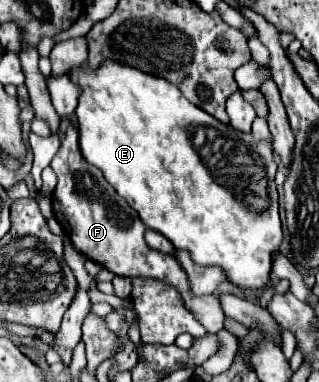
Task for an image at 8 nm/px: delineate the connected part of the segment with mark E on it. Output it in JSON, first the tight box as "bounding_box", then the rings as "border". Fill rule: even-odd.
{"bounding_box":[68,61,282,289],"border":[[[102,61],[98,69],[82,63],[72,67],[68,77],[80,87],[76,117],[82,157],[104,173],[106,181],[130,203],[142,223],[170,239],[176,249],[190,251],[196,263],[222,267],[228,281],[244,289],[266,285],[272,267],[270,257],[282,241],[274,185],[276,161],[270,145],[258,145],[250,133],[238,133],[230,125],[208,117],[174,83],[140,69],[116,61]]]}

